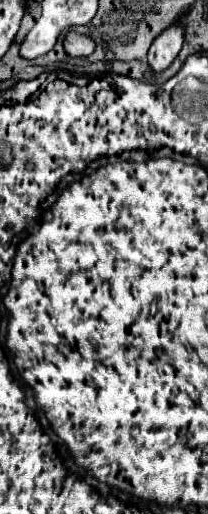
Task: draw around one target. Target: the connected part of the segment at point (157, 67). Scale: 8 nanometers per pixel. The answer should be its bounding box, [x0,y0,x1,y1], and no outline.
[147,24,185,72]

